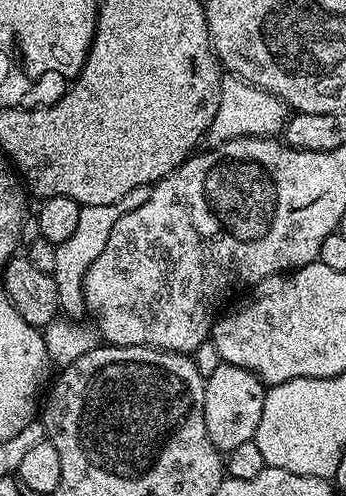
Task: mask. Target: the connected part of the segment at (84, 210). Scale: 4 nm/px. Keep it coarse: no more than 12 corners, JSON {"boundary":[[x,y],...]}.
{"boundary":[[130,189],[110,205],[81,206],[74,234],[56,244],[60,310],[85,314],[84,278],[110,229],[146,201]]}

